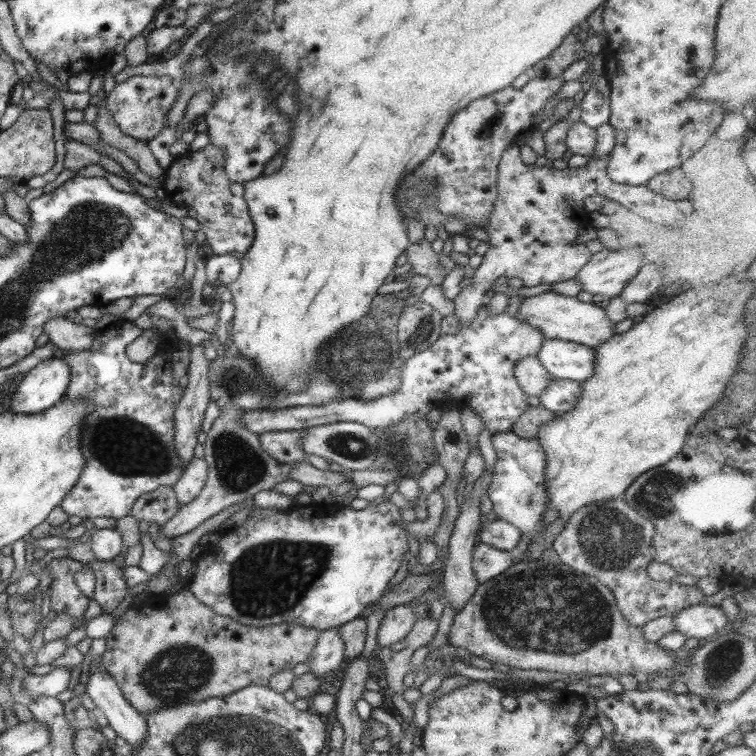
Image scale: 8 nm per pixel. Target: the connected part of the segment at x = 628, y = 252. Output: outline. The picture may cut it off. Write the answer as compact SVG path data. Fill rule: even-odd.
M635 245L629 249L619 248L617 251L604 249L592 254L574 279L583 292L610 299L618 296L627 282L639 271L641 259L643 255Z

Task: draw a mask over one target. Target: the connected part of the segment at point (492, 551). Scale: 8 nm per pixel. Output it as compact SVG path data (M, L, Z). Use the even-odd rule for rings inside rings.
M478 543L472 552L471 566L478 584L501 574L513 564L513 553Z

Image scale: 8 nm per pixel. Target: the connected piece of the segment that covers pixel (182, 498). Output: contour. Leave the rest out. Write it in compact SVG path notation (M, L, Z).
M192 457L181 473L181 477L172 486L180 506L189 504L199 494L206 478L207 462L201 457Z

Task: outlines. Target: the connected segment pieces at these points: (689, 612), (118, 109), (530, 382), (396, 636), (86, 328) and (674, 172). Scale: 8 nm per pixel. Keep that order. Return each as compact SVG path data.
M701 603L676 612L672 622L674 631L687 639L708 640L725 627L727 618L718 607Z
M133 75L116 84L105 95L104 104L123 134L137 141L148 142L163 128L168 127L165 114L176 101L178 92L175 81L167 75Z
M535 355L517 359L513 365L513 377L526 396L539 396L553 380Z
M398 605L384 612L382 622L376 634L376 644L381 648L403 642L414 624L412 608Z
M64 316L49 318L43 324L43 333L47 335L47 340L53 343L53 346L65 352L79 352L87 350L91 346L93 332L90 323L75 324Z
M671 168L666 172L655 174L645 186L651 192L674 201L687 199L687 194L692 189L689 180L680 168Z

